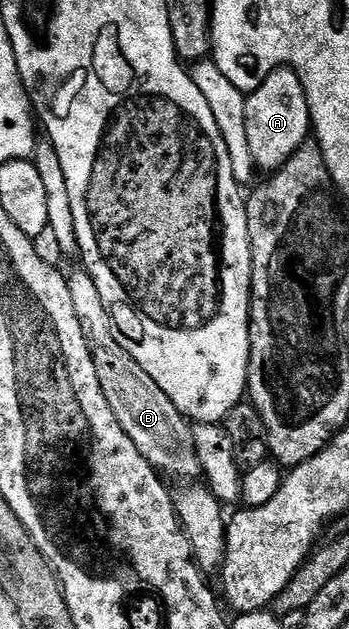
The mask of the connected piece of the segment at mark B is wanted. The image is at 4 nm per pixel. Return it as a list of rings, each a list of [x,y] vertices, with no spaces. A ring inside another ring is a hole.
[[[78,268],[74,275],[69,275],[68,281],[76,316],[90,342],[90,355],[96,364],[96,376],[100,376],[100,388],[104,388],[104,400],[108,400],[108,408],[112,408],[120,428],[124,428],[132,444],[159,475],[167,479],[201,479],[203,472],[197,452],[194,451],[191,423],[158,387],[156,380],[152,380],[152,376],[148,376],[148,372],[144,372],[144,368],[136,364],[136,360],[132,360],[132,356],[128,356],[128,352],[124,352],[120,344],[116,344],[104,300],[100,300],[100,292],[85,269]]]

